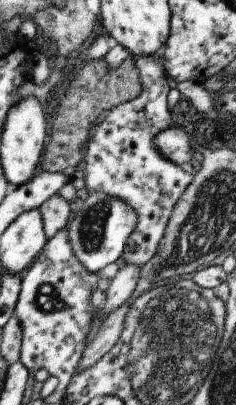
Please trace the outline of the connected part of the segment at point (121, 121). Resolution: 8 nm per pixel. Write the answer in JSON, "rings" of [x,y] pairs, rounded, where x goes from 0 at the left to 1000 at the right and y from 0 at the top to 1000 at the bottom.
{"rings":[[[691,128],[585,138],[576,160],[597,178],[606,227],[572,247],[483,267],[415,311],[377,365],[364,365],[356,444],[377,481],[453,477],[521,491],[581,519],[585,560],[547,595],[585,600],[585,612],[572,622],[530,615],[517,640],[606,662],[665,627],[767,474],[809,449],[809,430],[775,425],[771,407],[699,390],[661,363],[665,336],[716,316],[733,296],[708,237],[737,205],[699,183]]]}

